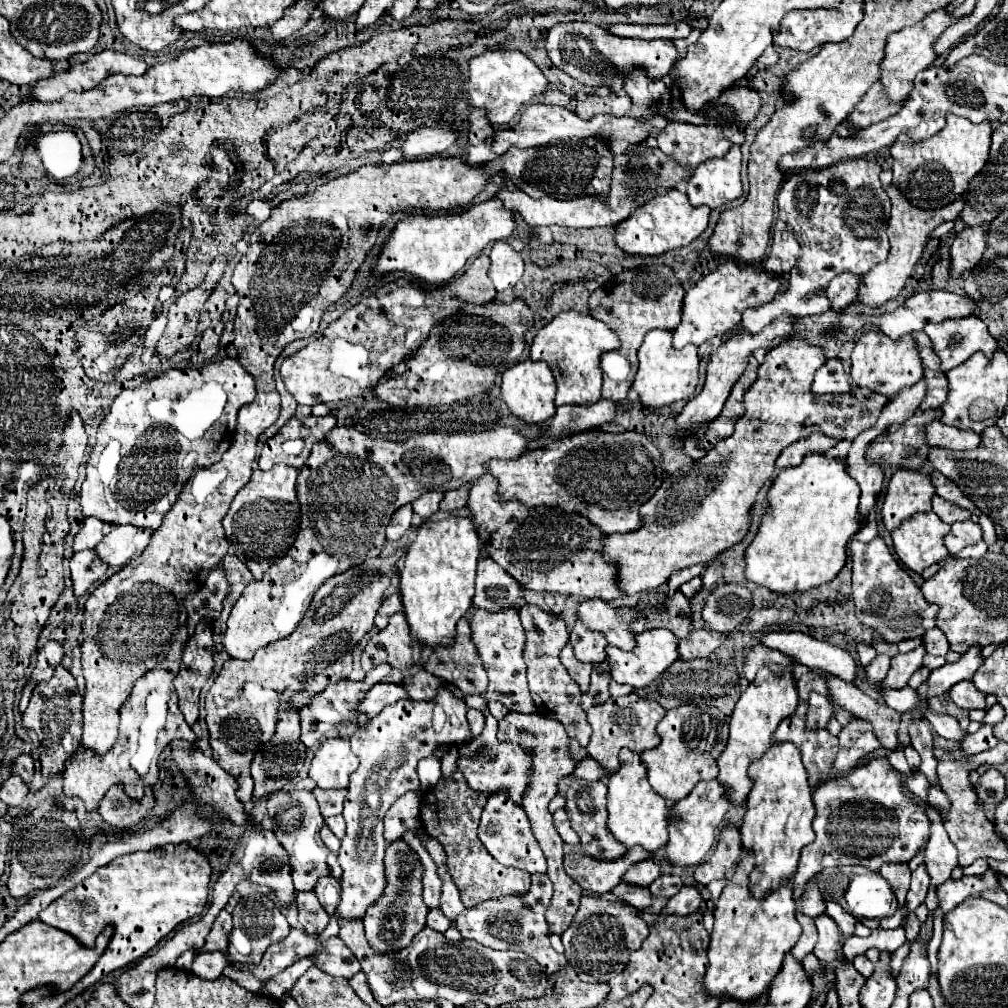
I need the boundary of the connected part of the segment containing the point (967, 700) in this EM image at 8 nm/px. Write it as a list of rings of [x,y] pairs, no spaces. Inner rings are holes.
[[[959,681],[951,687],[951,699],[963,707],[963,709],[985,709],[987,707],[987,695],[979,693],[971,681]]]

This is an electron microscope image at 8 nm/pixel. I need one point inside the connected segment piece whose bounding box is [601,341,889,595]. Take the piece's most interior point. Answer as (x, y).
(699, 511)

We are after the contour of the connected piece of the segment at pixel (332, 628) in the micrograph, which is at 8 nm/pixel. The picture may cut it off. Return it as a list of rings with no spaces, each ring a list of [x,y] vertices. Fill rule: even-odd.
[[[397,549],[389,557],[379,555],[375,559],[367,559],[363,565],[353,565],[345,573],[331,577],[317,589],[295,633],[259,649],[251,661],[225,661],[223,669],[217,673],[205,699],[205,721],[211,735],[209,745],[213,749],[213,759],[237,779],[239,799],[247,813],[251,813],[253,807],[253,779],[249,765],[261,745],[271,741],[275,735],[281,705],[289,703],[291,709],[303,709],[311,703],[315,693],[321,693],[327,685],[349,677],[353,647],[371,631],[377,609],[391,587],[393,569],[401,561],[403,553],[405,549]],[[249,681],[275,693],[263,693],[259,695],[259,701],[247,701],[239,695],[239,689]]]

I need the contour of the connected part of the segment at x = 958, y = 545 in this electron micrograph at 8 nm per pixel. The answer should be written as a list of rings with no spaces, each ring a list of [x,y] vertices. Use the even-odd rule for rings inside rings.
[[[963,521],[963,523],[953,523],[949,535],[945,537],[945,547],[949,549],[951,555],[961,551],[967,545],[979,543],[983,539],[983,531],[975,521]]]

